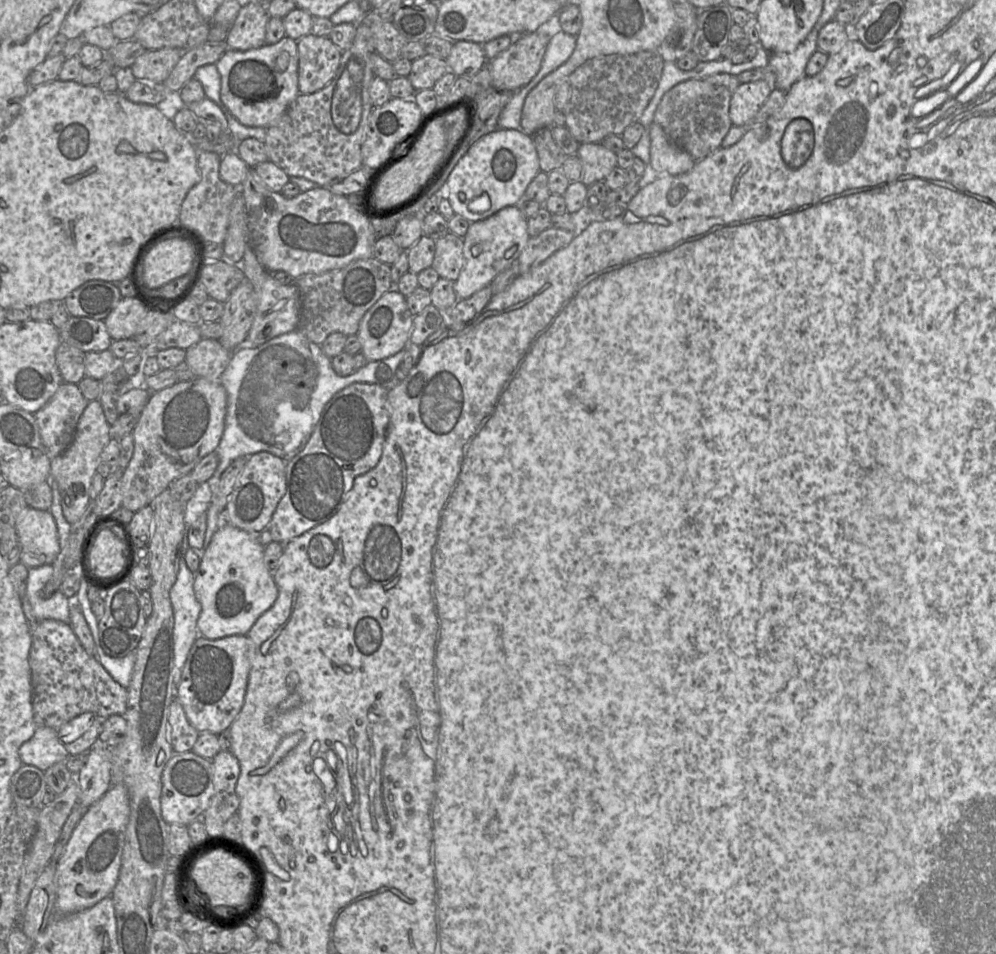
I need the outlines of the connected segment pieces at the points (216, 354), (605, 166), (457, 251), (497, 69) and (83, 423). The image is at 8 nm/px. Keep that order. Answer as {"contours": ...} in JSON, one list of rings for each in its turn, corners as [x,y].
{"contours":[[[[202,338],[186,349],[185,362],[196,377],[219,381],[227,368],[232,352],[227,350],[219,340]]],[[[581,143],[577,156],[582,162],[581,182],[590,186],[602,182],[617,167],[617,155],[601,143]]],[[[448,233],[435,240],[432,268],[441,278],[455,281],[463,267],[463,238]]],[[[538,31],[514,37],[505,51],[487,61],[493,87],[513,93],[528,84],[540,70],[550,39]]],[[[99,400],[89,401],[79,418],[72,443],[62,454],[51,459],[50,479],[57,483],[63,516],[70,524],[83,515],[91,500],[92,478],[97,473],[101,453],[112,438],[110,426]]]]}

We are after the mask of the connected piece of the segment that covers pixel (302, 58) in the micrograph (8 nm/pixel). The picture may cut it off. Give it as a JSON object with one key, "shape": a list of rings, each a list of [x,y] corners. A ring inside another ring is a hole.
{"shape":[[[312,33],[297,41],[297,49],[300,94],[312,94],[326,87],[338,70],[342,50],[329,37]]]}

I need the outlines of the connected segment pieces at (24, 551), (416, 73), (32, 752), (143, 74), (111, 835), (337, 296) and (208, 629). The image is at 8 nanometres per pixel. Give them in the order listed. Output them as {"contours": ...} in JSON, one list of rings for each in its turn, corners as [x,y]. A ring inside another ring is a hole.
{"contours":[[[[27,507],[17,519],[16,533],[21,545],[20,562],[27,568],[52,564],[57,558],[59,537],[50,511]]],[[[425,54],[412,61],[412,69],[408,79],[416,91],[432,89],[435,83],[448,71],[446,59]]],[[[37,726],[33,736],[19,748],[24,765],[33,765],[43,772],[58,762],[64,762],[69,754],[58,738],[57,730]]],[[[175,48],[150,50],[131,66],[136,80],[148,83],[164,83],[178,64],[183,52]]],[[[124,784],[112,785],[99,801],[86,809],[56,863],[55,892],[58,914],[71,914],[88,909],[103,898],[111,896],[121,867],[129,817],[129,794]]],[[[375,258],[356,260],[339,269],[294,278],[300,295],[298,330],[310,341],[321,345],[332,333],[357,335],[364,314],[393,288],[391,265]]],[[[231,524],[219,528],[212,536],[211,542],[205,549],[200,562],[199,570],[195,573],[194,591],[196,598],[201,604],[201,614],[197,621],[197,627],[207,639],[220,639],[231,635],[248,635],[248,632],[258,620],[258,618],[270,609],[278,597],[278,588],[273,578],[273,573],[268,569],[264,560],[264,547],[258,540],[257,533],[249,533]]]]}

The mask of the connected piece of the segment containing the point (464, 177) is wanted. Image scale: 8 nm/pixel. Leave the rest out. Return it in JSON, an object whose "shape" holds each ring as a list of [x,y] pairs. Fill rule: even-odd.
{"shape":[[[496,128],[477,140],[458,161],[446,181],[446,197],[455,213],[470,223],[484,220],[502,208],[518,205],[528,185],[540,172],[532,137],[522,130]]]}

